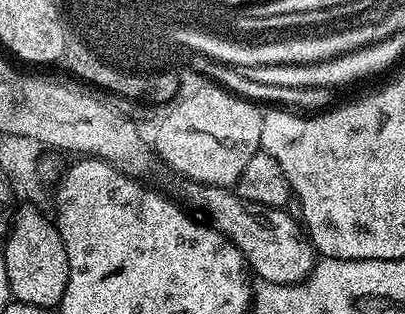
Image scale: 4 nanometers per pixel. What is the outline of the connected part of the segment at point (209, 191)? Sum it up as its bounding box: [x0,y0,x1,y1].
[183,180,318,285]

